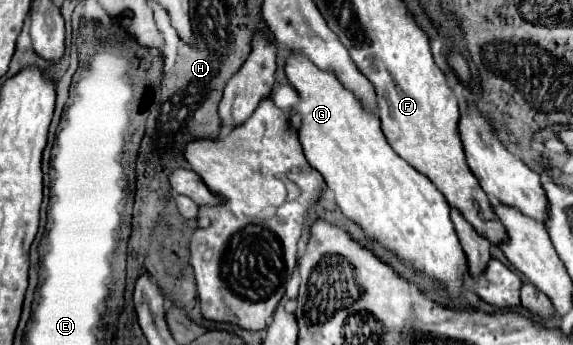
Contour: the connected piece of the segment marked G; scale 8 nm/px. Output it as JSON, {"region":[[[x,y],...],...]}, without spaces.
{"region":[[[291,52],[291,56],[285,60],[285,76],[299,94],[299,102],[293,106],[293,112],[301,116],[297,136],[303,146],[305,158],[325,178],[325,184],[335,194],[335,202],[341,212],[347,218],[355,220],[369,238],[379,240],[389,250],[395,250],[407,266],[419,268],[427,276],[439,280],[451,298],[459,296],[463,290],[463,274],[467,272],[467,256],[459,246],[445,196],[427,176],[417,172],[411,164],[407,164],[403,158],[399,158],[399,154],[393,152],[381,132],[379,116],[363,108],[355,92],[339,82],[335,70],[321,70],[305,54]]]}

